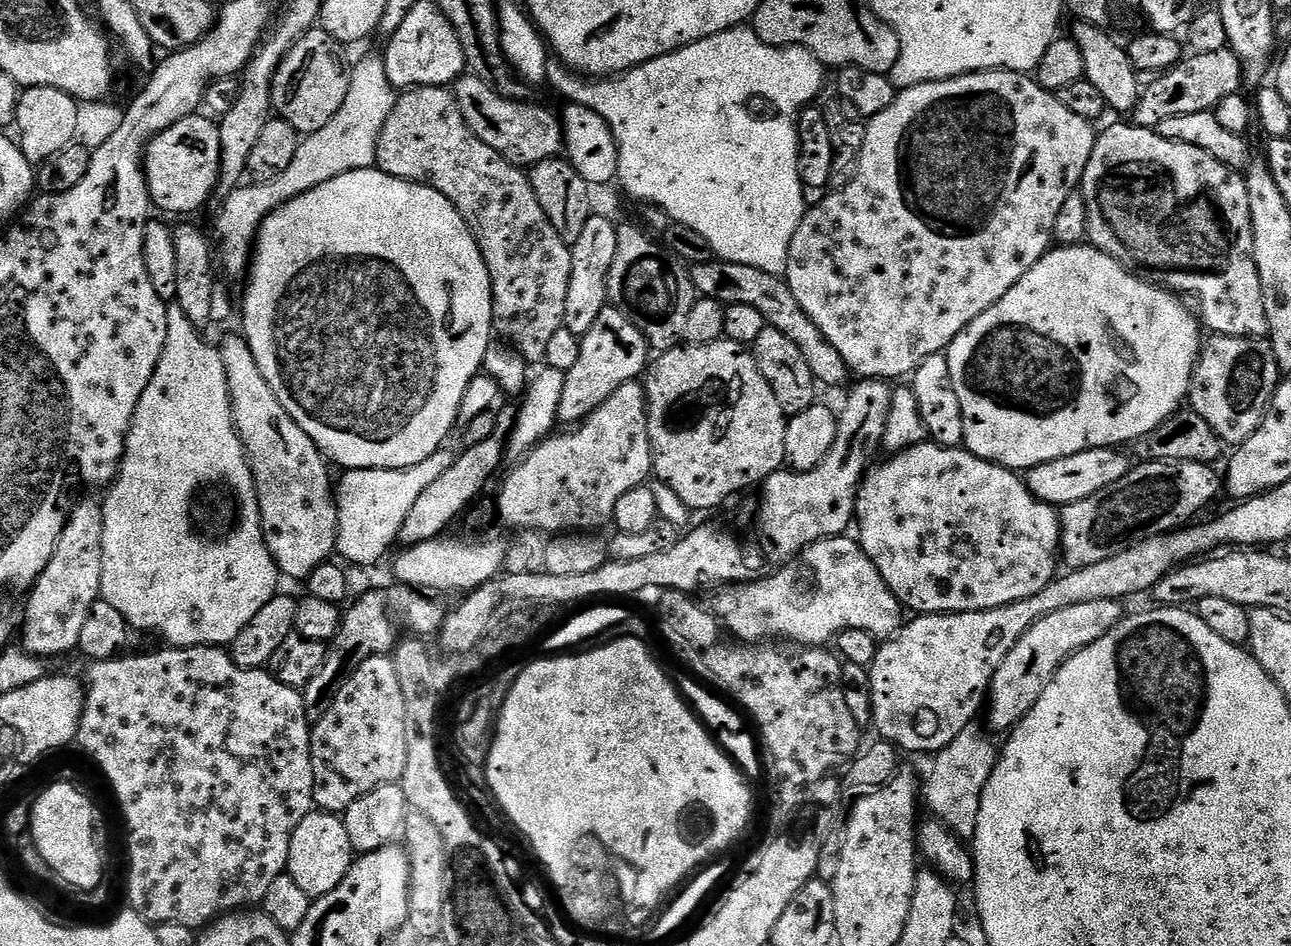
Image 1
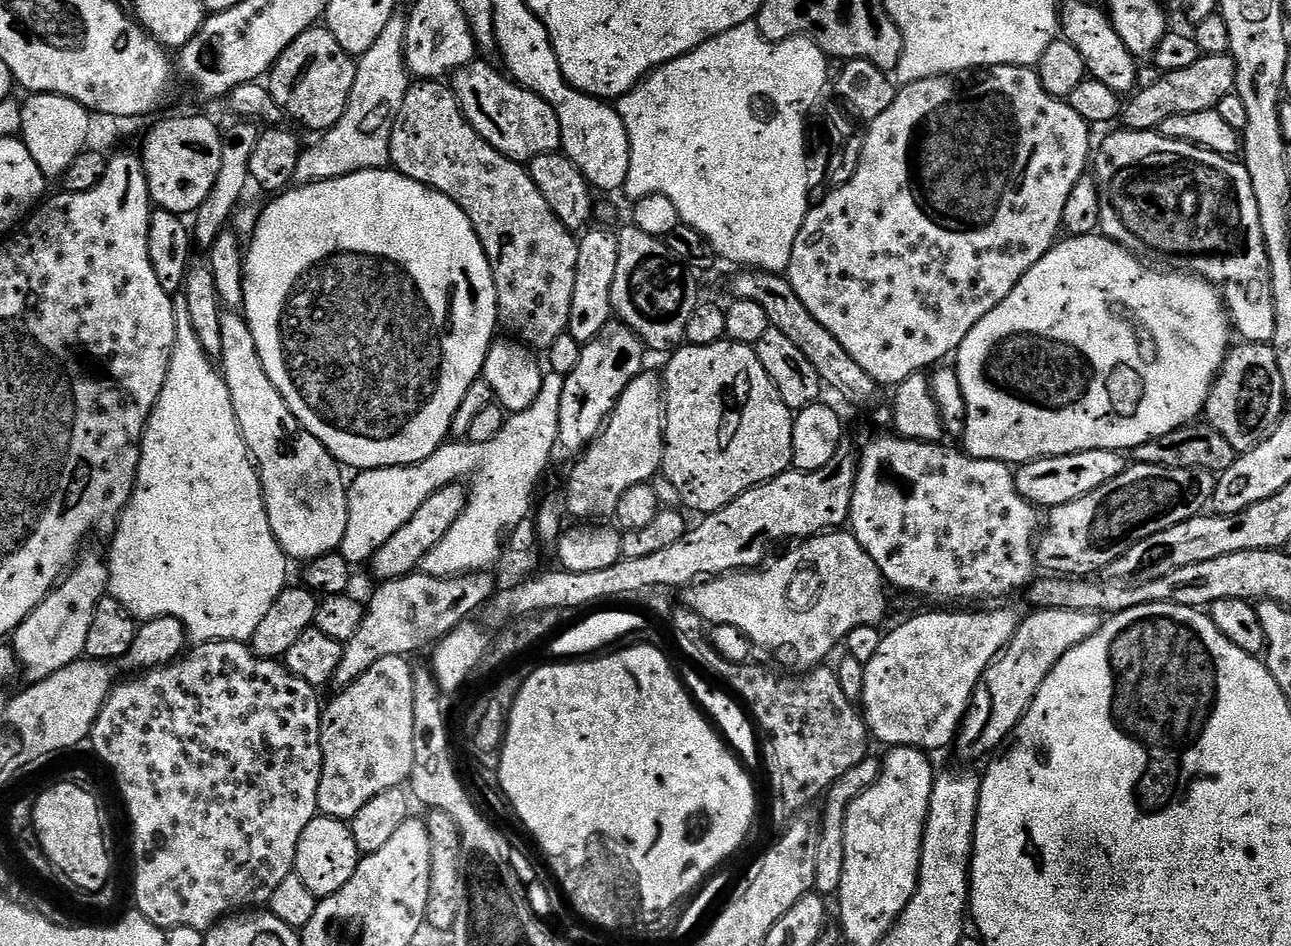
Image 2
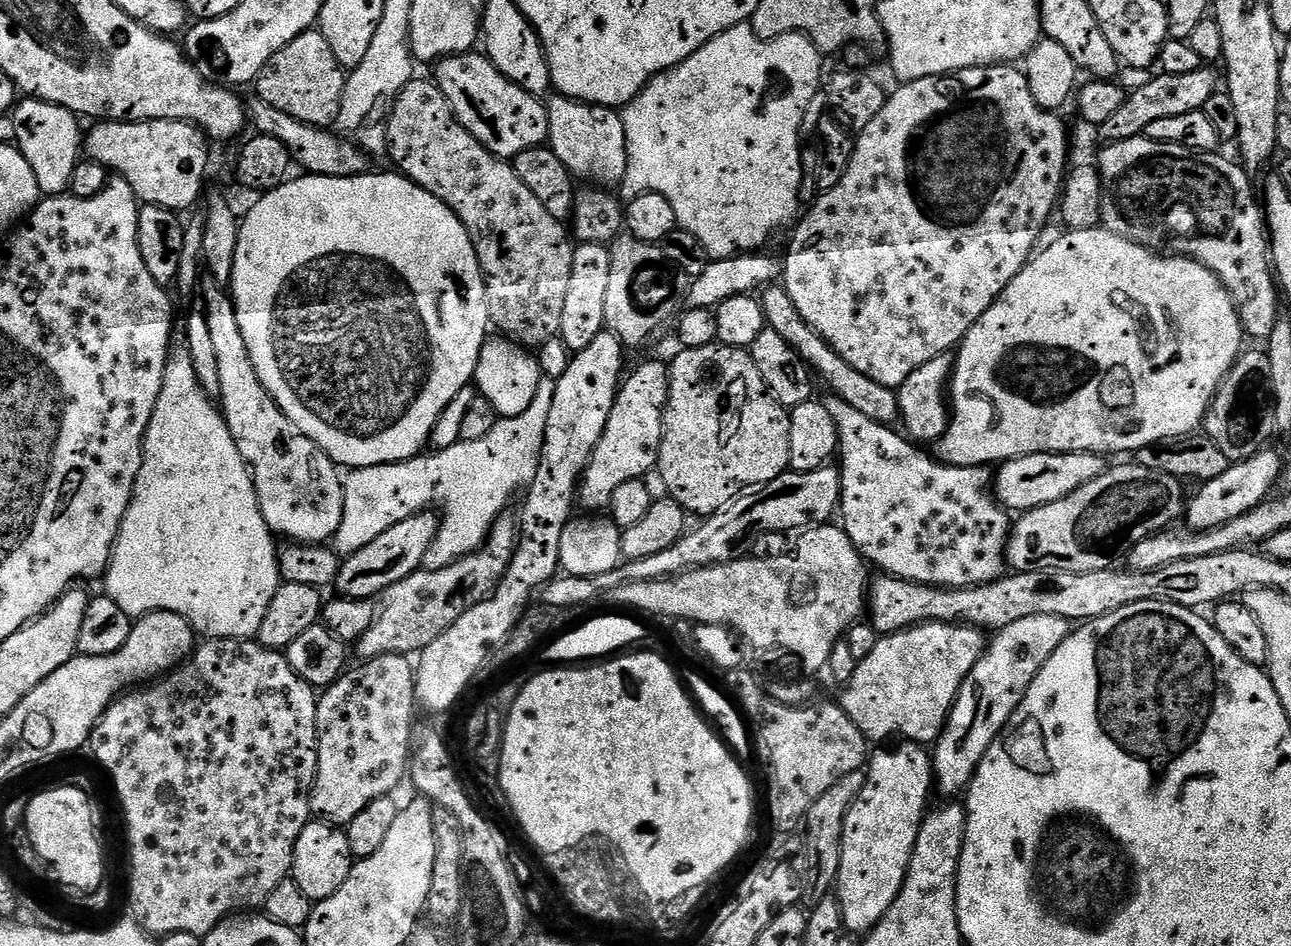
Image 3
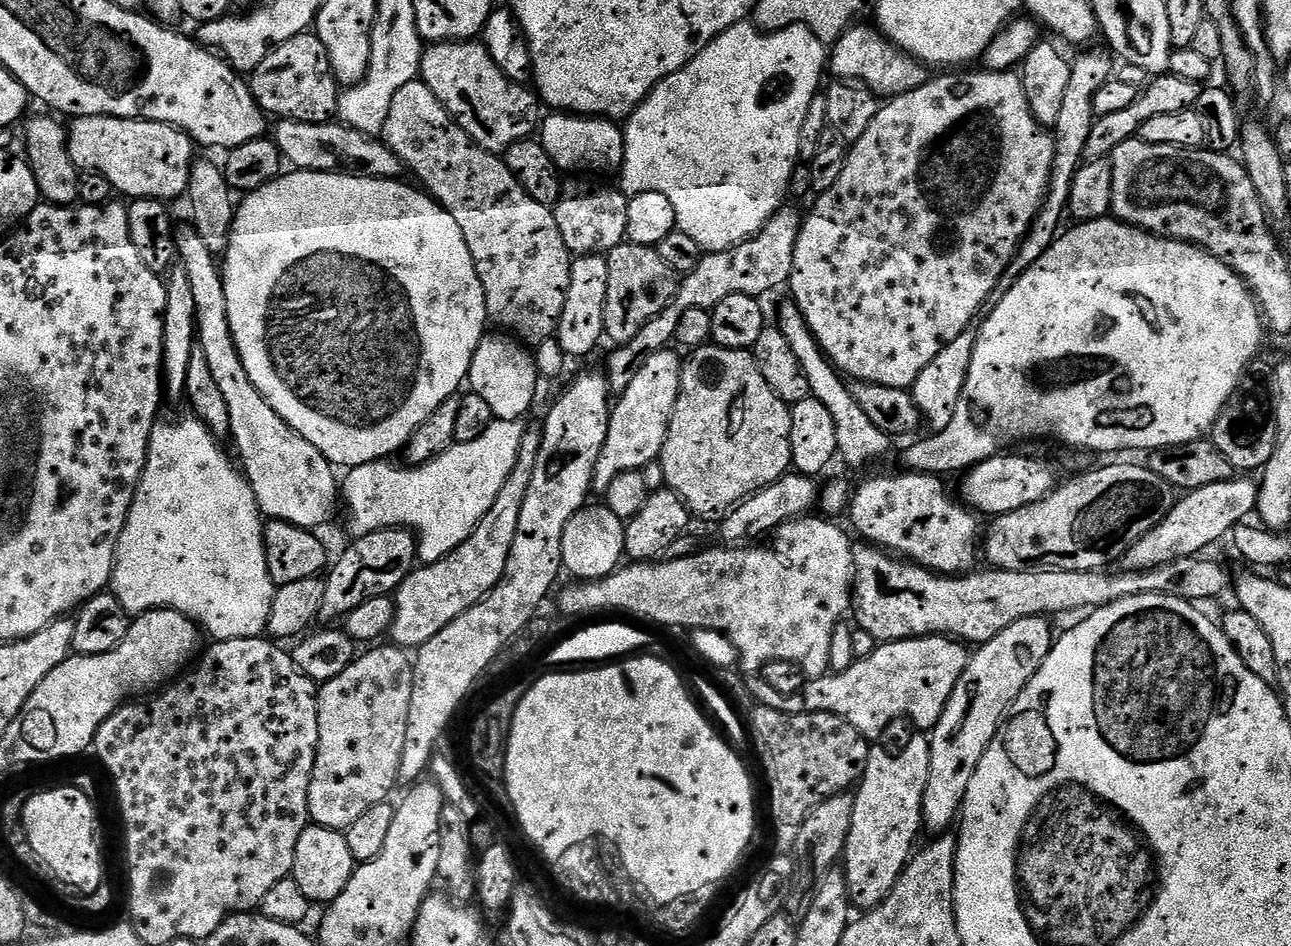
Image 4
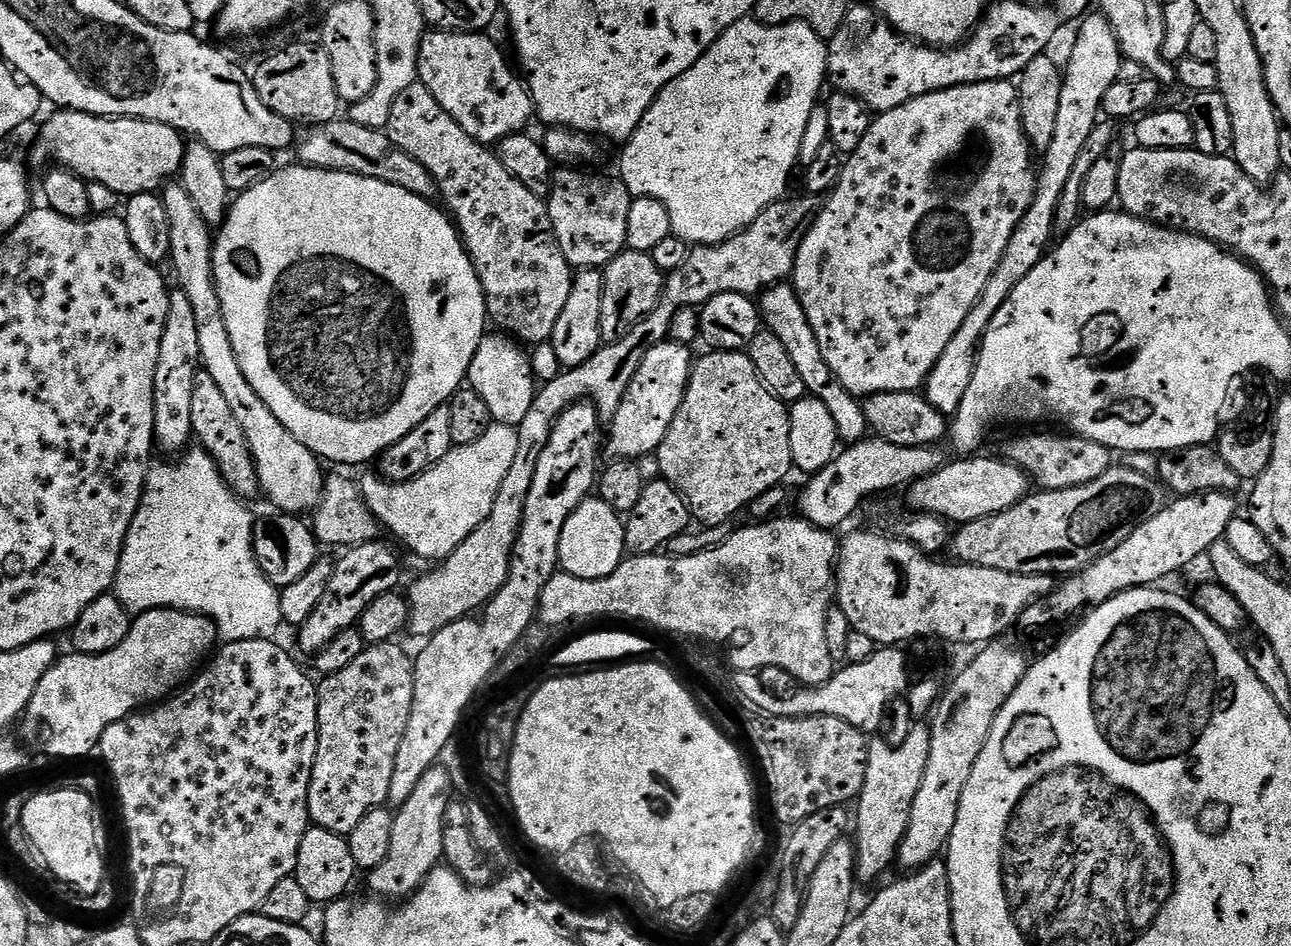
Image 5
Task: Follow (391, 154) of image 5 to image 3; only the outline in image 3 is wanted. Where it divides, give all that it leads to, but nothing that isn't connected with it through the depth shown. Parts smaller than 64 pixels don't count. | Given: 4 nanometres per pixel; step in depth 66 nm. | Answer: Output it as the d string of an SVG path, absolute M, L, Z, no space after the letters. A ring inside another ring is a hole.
M259 98L249 99L246 104L246 116L256 127L255 131L262 136L278 138L282 146L292 156L297 165L300 164L305 173L314 176L363 176L369 171L369 153L365 152L359 144L335 131L326 128L315 128L313 124L298 122L290 118L290 114L282 114L282 110L274 110L266 101ZM336 135L336 136L335 136Z

